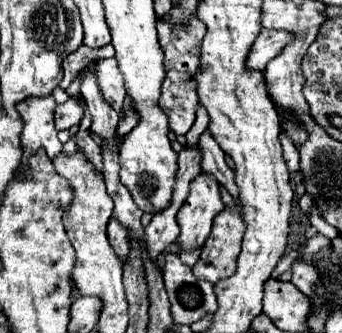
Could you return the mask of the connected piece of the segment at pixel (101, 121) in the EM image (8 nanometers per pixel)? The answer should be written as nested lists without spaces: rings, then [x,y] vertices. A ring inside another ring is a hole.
[[[86,69],[82,73],[80,95],[84,97],[86,107],[92,113],[92,133],[104,137],[104,143],[102,143],[104,149],[118,151],[120,145],[114,141],[116,127],[118,127],[118,113],[114,109],[110,109],[110,105],[106,105],[102,91],[98,89],[98,79],[94,77],[92,69]]]

